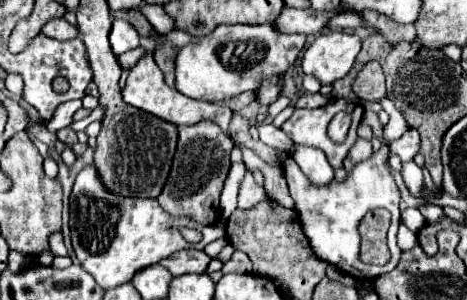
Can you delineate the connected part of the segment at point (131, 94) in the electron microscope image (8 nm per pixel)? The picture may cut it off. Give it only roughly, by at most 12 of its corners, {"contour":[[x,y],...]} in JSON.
{"contour":[[152,55],[128,73],[124,101],[174,125],[216,121],[228,105],[188,99],[164,83]]}

